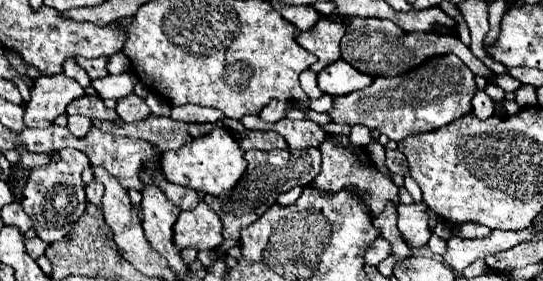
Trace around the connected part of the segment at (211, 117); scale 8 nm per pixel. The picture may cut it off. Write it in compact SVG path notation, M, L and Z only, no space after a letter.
M171 105L171 117L177 121L187 121L187 123L217 123L225 115L221 115L217 109L209 109L209 107Z

